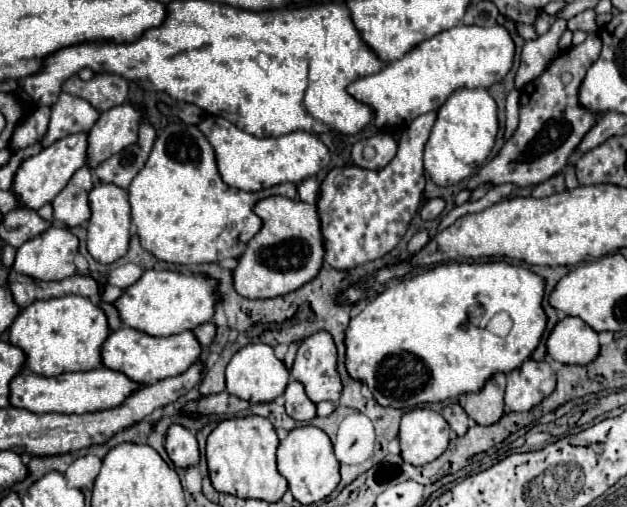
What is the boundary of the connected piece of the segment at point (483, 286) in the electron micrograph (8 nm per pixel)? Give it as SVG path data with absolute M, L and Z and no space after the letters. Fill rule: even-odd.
M451 262L451 264L439 264L439 266L433 266L433 268L417 274L417 276L411 276L411 278L401 280L401 282L389 284L357 316L351 318L351 322L349 322L347 330L345 330L345 368L347 368L347 374L351 378L357 378L359 382L367 384L367 388L373 392L373 398L381 406L391 406L391 408L401 408L401 410L411 410L411 408L415 408L415 406L419 406L423 402L443 402L443 400L457 398L457 396L467 394L467 392L479 392L493 374L497 374L497 372L507 374L507 372L515 370L537 348L537 344L541 340L541 334L545 330L545 324L547 324L547 316L545 316L545 312L541 308L543 288L545 288L543 278L539 278L537 274L533 274L531 270L527 270L523 266L513 266L513 264L507 264L507 262L473 262L473 264L469 264L469 262ZM497 312L507 312L511 316L511 320L513 320L511 332L507 336L503 336L503 338L487 330L489 320Z

